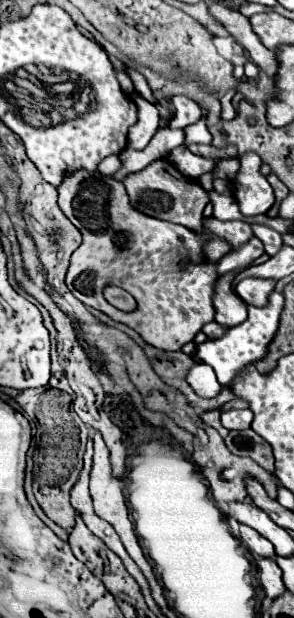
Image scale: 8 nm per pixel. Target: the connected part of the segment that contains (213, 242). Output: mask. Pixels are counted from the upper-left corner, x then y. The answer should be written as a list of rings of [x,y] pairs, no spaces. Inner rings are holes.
[[[212,236],[212,238],[208,238],[208,242],[204,244],[204,256],[208,258],[208,262],[216,262],[216,260],[222,258],[224,254],[228,254],[230,248],[232,248],[232,246],[230,246],[224,238]]]

